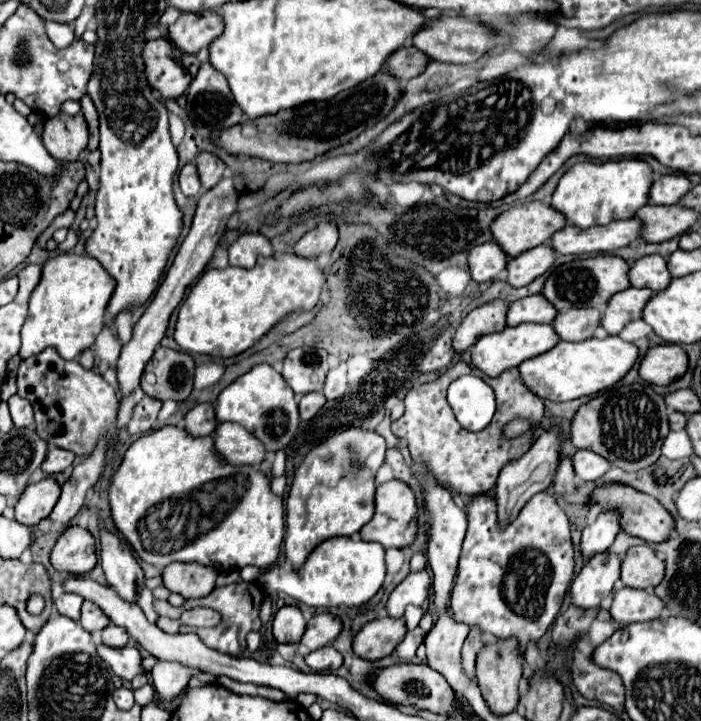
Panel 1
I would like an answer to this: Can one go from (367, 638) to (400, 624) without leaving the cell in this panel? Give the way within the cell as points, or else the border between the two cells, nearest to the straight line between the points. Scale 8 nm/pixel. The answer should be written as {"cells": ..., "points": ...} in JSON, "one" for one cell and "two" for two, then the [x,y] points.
{"cells":"one","points":[[367,636]]}

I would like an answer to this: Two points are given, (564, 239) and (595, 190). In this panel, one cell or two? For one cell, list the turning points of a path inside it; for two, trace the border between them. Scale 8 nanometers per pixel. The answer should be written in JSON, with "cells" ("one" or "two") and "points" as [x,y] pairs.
{"cells":"two","points":[[567,224],[576,225],[580,229],[589,229],[593,226],[604,226],[617,220],[631,219],[636,216]]}

